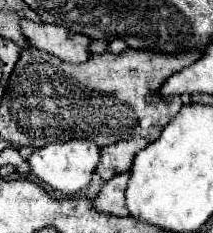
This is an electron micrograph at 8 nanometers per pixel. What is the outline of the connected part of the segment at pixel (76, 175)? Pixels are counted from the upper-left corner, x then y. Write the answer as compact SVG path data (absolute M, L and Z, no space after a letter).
M75 139L75 141L67 141L67 143L51 143L47 147L35 149L29 155L27 161L31 165L31 171L41 181L45 181L47 185L51 185L53 189L57 189L65 195L77 195L91 181L91 175L97 167L97 161L99 161L99 147L89 139Z

